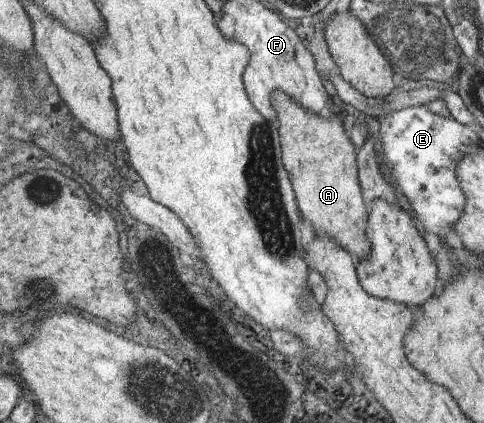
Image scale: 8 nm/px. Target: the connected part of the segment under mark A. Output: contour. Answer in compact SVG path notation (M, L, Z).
M277 89L271 95L274 114L280 125L280 137L283 139L284 161L287 163L287 171L291 171L291 181L295 183L295 193L297 193L298 206L303 213L302 217L311 222L315 233L319 233L321 237L335 239L356 260L370 257L372 244L367 235L370 212L359 181L359 149L349 138L349 121L342 115L330 114L329 111L327 114L315 113L305 105L299 105L283 89Z

